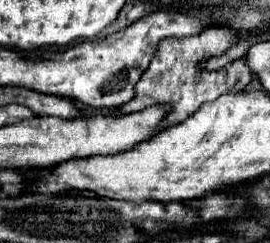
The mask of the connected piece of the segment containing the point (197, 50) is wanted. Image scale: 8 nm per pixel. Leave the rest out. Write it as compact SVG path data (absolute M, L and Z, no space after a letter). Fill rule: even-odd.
M210 28L204 34L196 34L190 38L162 40L158 50L154 52L154 56L150 60L150 66L146 68L146 72L136 82L134 98L130 102L126 102L124 106L120 106L116 110L116 114L122 116L122 114L132 114L132 112L150 108L154 104L170 104L170 112L160 124L160 126L168 128L168 126L184 122L204 102L216 100L222 94L242 92L244 86L254 78L252 72L248 70L248 64L244 62L244 58L232 62L232 86L230 86L230 72L226 68L218 70L218 72L210 72L210 70L200 70L196 66L196 62L200 62L200 58L208 58L208 54L222 54L224 50L228 50L228 46L232 44L232 34L234 34L234 30Z

